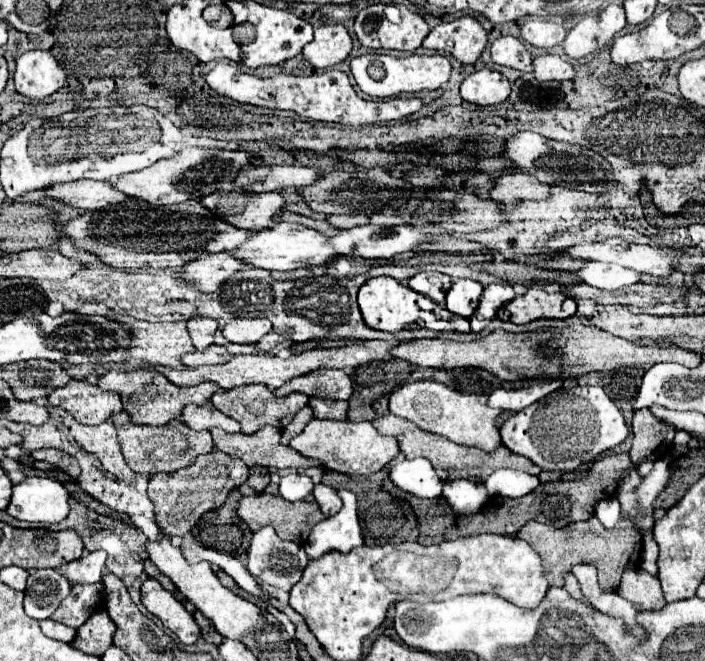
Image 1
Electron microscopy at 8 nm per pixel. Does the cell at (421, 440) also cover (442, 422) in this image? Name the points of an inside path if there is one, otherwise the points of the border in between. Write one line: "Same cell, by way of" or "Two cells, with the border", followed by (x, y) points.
Two cells, with the border (404, 419), (415, 423), (423, 431), (442, 435), (444, 438), (450, 439), (453, 443), (458, 443), (459, 445)

